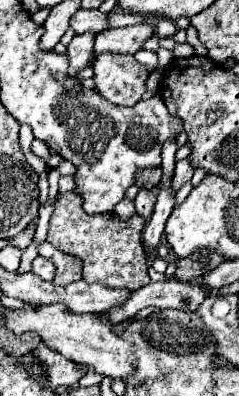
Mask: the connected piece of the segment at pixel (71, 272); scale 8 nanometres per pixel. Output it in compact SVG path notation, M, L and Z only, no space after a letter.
M42 242L38 246L38 254L52 260L56 266L56 276L54 276L52 284L66 286L66 284L82 278L82 262L78 262L76 258L70 258L68 254L62 254L60 250L54 250L48 242Z

